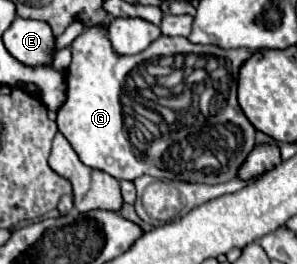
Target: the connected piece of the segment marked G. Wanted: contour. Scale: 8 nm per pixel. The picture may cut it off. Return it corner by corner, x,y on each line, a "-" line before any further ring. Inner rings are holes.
91,25
91,27
87,27
87,29
73,41
73,45
71,45
71,55
73,55
73,59
71,59
69,69
67,69
65,103
63,103
61,109
57,111
57,129
59,129
59,133
71,143
73,151
77,153
77,157
79,157
79,161
81,161
83,165
87,165
87,167
91,167
91,169
105,171
105,173
109,173
111,177
115,177
117,181
135,181
135,179
141,177
141,175
151,175
151,177
161,179
161,181
183,181
183,183
219,185
219,183
227,183
227,181
231,181
231,179
237,179
237,171
241,169
241,165
245,163
245,159
249,157
249,153
255,149
255,127
249,123
249,119
245,117
245,113
241,111
241,107
239,107
239,103
237,103
237,79
239,79
239,69
241,69
241,65
253,55
249,49
229,49
229,51
225,49
225,51
223,51
223,49
219,49
219,47
215,47
215,45
197,45
197,43
191,43
187,37
167,37
167,35
161,35
159,39
155,39
147,49
143,49
143,51
137,53
137,55
119,55
119,53
113,51
113,45
111,45
111,41
109,41
107,29
105,29
103,25
-
187,53
203,55
203,57
213,57
213,59
215,59
215,61
213,61
213,85
211,85
211,89
215,89
215,93
213,93
213,99
211,99
211,103
209,103
209,115
205,115
205,113
201,113
201,111
197,111
197,113
193,115
189,109
181,109
181,107
179,107
179,109
175,109
175,111
181,111
181,125
177,125
177,129
181,129
181,131
159,131
159,133
153,133
151,129
147,129
145,121
139,117
141,101
135,103
135,97
133,97
131,109
125,109
123,97
125,97
125,93
129,93
129,89
127,89
127,79
129,79
131,71
137,69
141,63
147,63
147,61
151,61
151,59
155,59
155,57
163,57
163,55
187,55

